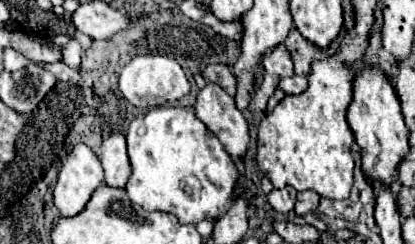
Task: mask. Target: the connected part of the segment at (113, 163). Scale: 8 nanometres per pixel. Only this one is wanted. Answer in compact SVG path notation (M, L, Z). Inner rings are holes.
M121 133L107 137L101 145L101 165L105 169L105 183L109 187L125 187L131 175L131 165L127 157L127 143Z

